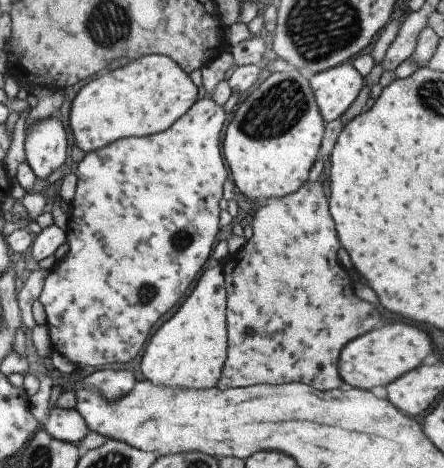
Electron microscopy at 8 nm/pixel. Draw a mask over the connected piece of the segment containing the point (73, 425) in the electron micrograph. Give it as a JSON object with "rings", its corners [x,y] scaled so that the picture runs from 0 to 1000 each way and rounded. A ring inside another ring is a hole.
{"rings":[[[117,870],[110,878],[108,895],[92,910],[117,938],[144,942],[144,947],[176,949],[189,938],[198,917],[180,887],[164,874],[135,874]]]}

